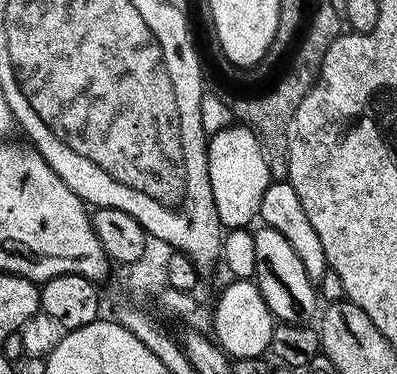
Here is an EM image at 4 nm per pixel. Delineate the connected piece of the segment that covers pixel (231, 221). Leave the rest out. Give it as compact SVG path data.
M230 125L216 132L208 140L207 154L211 193L215 197L215 209L219 213L222 228L248 228L249 222L258 218L263 193L267 193L271 182L267 161L263 157L263 149L257 134L250 127Z

